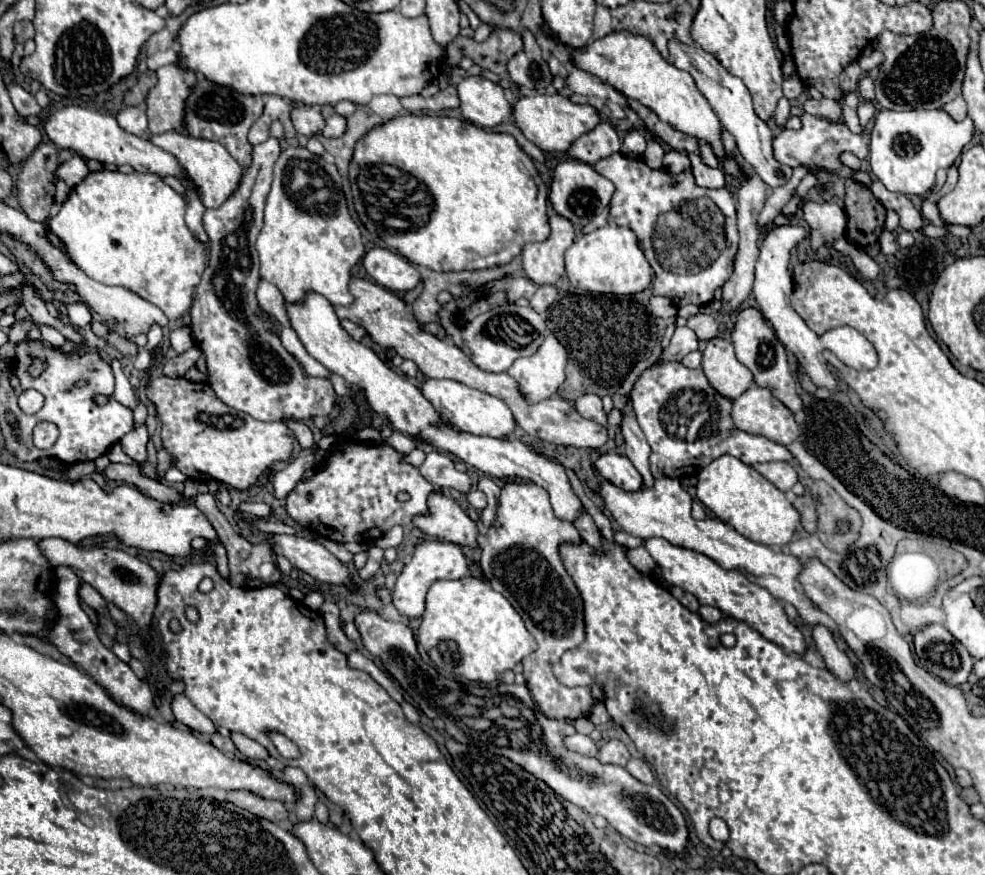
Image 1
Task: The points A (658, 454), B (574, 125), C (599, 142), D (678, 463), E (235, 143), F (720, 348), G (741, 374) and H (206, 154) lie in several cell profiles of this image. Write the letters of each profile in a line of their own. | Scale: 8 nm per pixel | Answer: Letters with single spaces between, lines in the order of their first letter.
A D
B
C
E
F G
H

